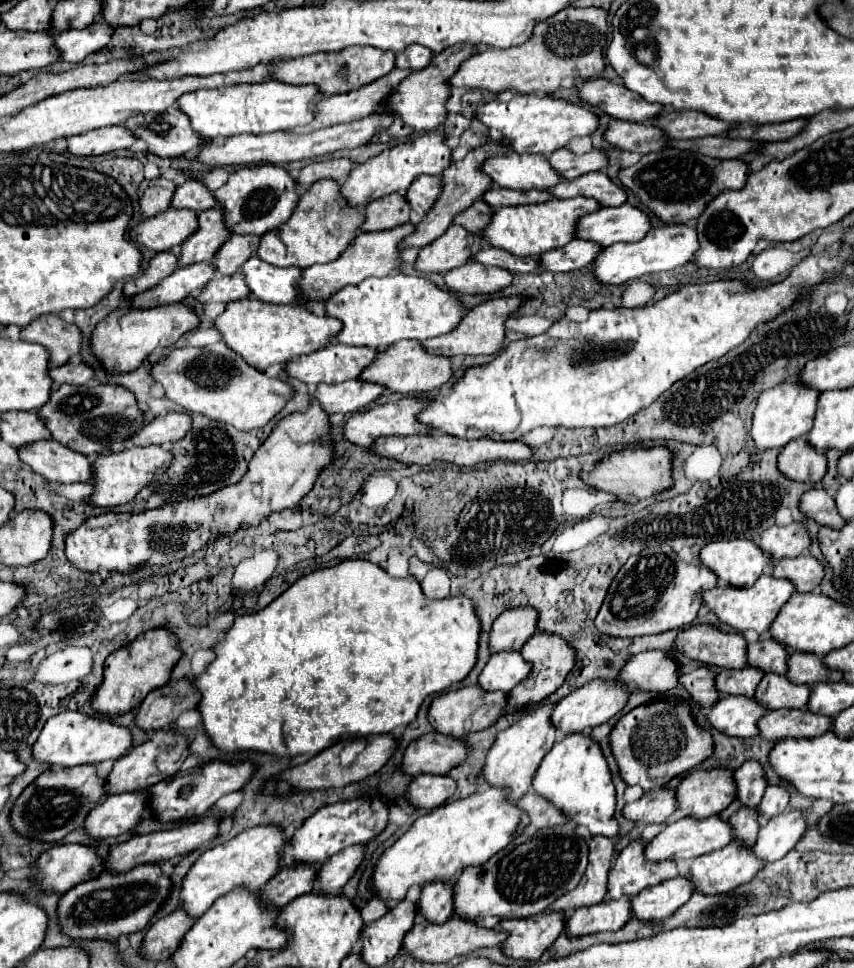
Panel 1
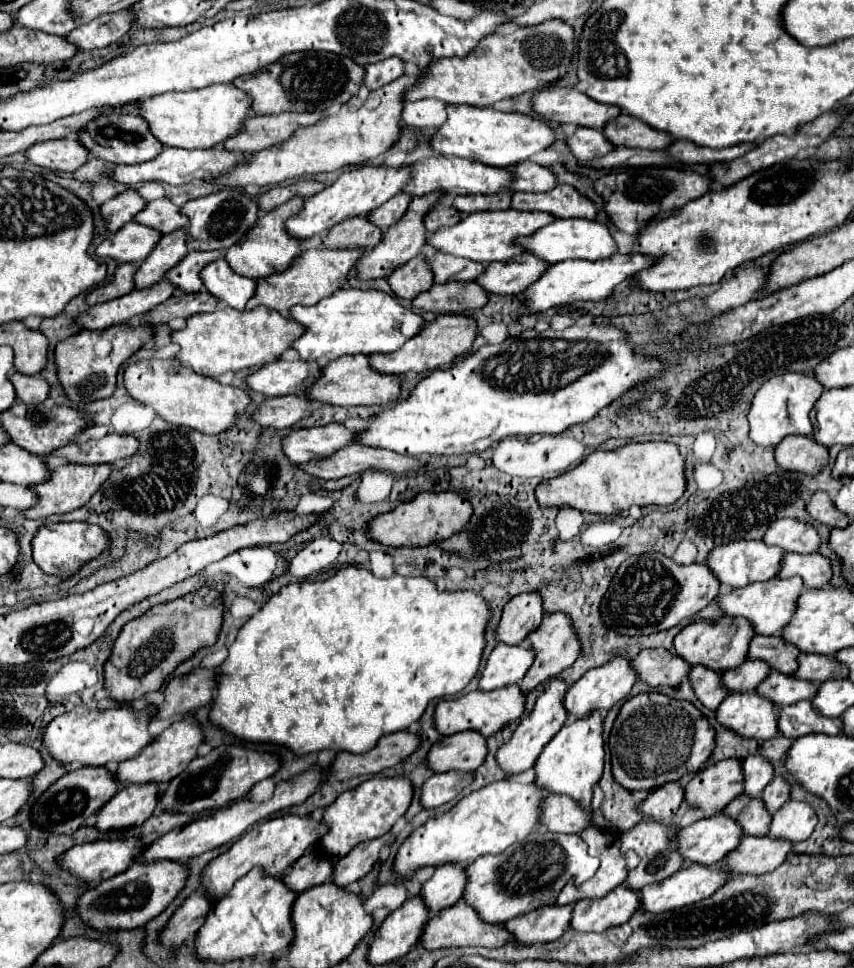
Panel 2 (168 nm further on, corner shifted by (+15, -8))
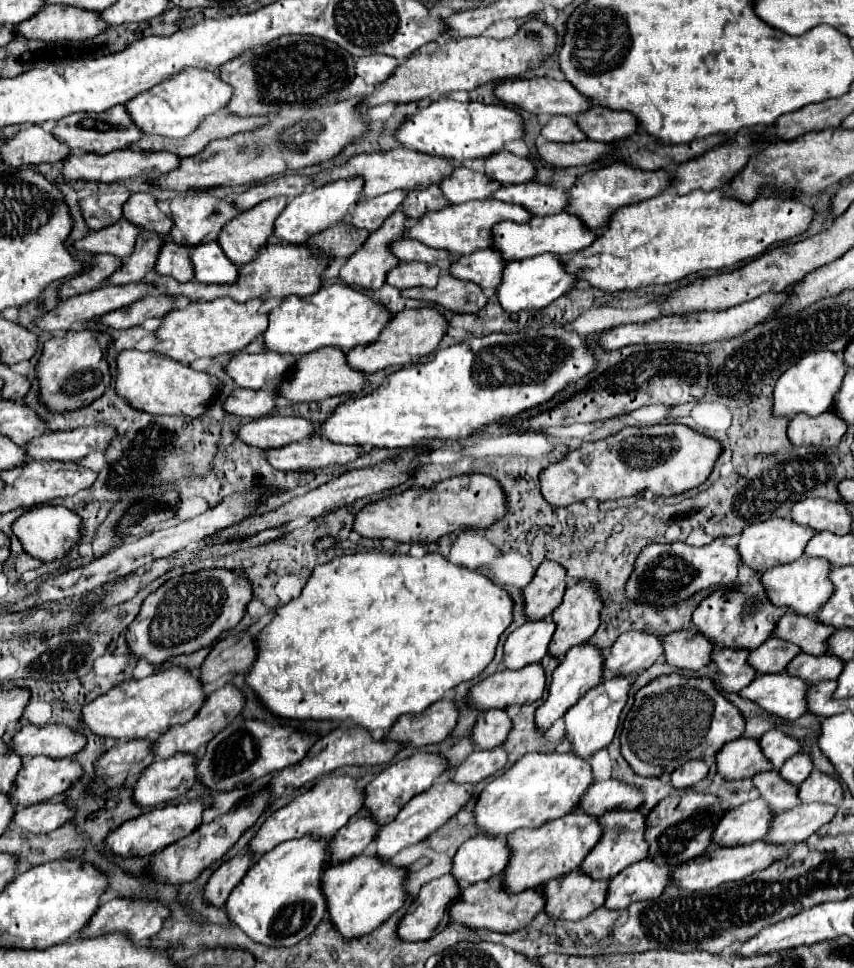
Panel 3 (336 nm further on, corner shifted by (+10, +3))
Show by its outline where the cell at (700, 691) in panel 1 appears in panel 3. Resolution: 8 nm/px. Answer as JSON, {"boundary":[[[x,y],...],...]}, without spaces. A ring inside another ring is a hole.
{"boundary":[[[714,649],[712,661],[722,673],[722,689],[738,693],[756,679],[756,671],[748,665],[748,649]]]}

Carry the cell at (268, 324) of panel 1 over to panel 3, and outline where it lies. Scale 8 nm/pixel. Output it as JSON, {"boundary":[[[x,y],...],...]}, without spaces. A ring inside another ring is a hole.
{"boundary":[[[220,297],[214,301],[198,301],[188,303],[186,307],[178,307],[162,317],[160,327],[156,329],[158,345],[154,351],[180,363],[192,363],[198,357],[236,353],[266,331],[268,319],[260,313],[260,303],[262,301],[258,299],[236,303],[230,297]]]}

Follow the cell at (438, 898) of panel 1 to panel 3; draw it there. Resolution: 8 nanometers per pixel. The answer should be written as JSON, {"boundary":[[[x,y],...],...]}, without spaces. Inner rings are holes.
{"boundary":[[[476,835],[460,845],[454,857],[452,875],[464,889],[470,883],[478,883],[502,873],[502,869],[510,861],[510,855],[512,853],[506,837]]]}

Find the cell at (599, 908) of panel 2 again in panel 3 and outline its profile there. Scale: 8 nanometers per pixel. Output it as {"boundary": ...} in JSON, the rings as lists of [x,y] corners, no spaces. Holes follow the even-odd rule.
{"boundary":[[[642,859],[626,871],[618,873],[610,881],[610,891],[606,897],[606,907],[618,907],[624,909],[630,903],[642,901],[642,899],[654,899],[662,895],[666,887],[672,885],[672,869],[666,865],[656,865],[650,859]]]}

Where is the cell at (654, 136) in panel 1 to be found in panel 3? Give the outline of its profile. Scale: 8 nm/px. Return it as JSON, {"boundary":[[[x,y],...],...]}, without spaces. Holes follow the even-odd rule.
{"boundary":[[[552,117],[540,131],[540,135],[546,141],[558,141],[558,143],[574,143],[582,141],[584,135],[574,127],[574,119],[570,117]]]}

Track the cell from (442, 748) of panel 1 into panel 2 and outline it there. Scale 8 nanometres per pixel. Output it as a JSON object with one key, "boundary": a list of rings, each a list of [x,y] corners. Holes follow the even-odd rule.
{"boundary":[[[459,732],[435,742],[427,754],[427,766],[441,772],[473,772],[485,760],[485,738],[477,732]]]}

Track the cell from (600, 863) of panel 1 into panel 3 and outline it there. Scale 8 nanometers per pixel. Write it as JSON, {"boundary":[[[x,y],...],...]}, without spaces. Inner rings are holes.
{"boundary":[[[616,809],[608,811],[600,817],[602,825],[606,827],[606,835],[602,835],[602,843],[590,851],[590,855],[582,863],[582,871],[588,873],[594,879],[612,879],[622,869],[626,869],[632,863],[638,863],[648,857],[648,841],[644,839],[646,831],[646,815],[640,811],[628,811],[628,809]]]}

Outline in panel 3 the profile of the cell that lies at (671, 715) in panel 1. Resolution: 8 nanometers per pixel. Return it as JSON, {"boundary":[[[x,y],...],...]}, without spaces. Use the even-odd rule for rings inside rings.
{"boundary":[[[678,673],[656,677],[652,683],[642,687],[634,705],[626,715],[620,741],[622,741],[622,757],[626,763],[644,777],[662,777],[664,773],[672,773],[682,763],[690,759],[712,759],[728,741],[742,737],[744,733],[744,717],[712,683],[708,677],[684,677]]]}

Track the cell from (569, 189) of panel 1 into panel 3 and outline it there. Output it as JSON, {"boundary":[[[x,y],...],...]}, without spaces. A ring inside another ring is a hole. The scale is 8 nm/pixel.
{"boundary":[[[520,183],[520,185],[502,185],[492,199],[516,203],[530,211],[532,215],[544,217],[552,213],[560,213],[566,203],[566,189],[554,189],[546,183]]]}

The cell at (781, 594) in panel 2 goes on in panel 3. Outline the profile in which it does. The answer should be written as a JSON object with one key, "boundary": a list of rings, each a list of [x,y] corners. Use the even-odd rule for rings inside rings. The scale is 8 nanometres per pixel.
{"boundary":[[[804,555],[796,563],[778,565],[774,569],[764,571],[762,583],[764,583],[766,593],[774,605],[786,605],[792,611],[798,611],[800,615],[818,615],[822,605],[834,593],[834,585],[830,581],[830,571],[832,571],[832,565],[828,559]]]}

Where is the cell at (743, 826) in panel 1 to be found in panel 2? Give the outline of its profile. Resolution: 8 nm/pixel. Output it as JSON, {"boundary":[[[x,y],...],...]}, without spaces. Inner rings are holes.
{"boundary":[[[737,796],[733,802],[729,802],[729,806],[725,808],[725,814],[741,826],[743,836],[765,836],[767,834],[769,812],[765,810],[761,798]]]}

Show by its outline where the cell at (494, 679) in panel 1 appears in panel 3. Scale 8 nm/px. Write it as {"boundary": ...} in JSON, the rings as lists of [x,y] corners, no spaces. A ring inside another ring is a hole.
{"boundary":[[[546,619],[526,621],[522,627],[512,631],[504,643],[504,663],[508,669],[520,669],[530,663],[542,661],[548,653],[548,645],[556,631],[556,623]]]}

